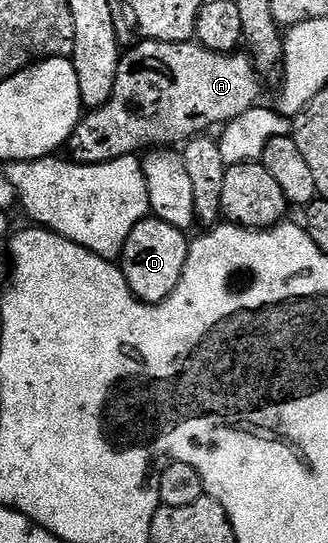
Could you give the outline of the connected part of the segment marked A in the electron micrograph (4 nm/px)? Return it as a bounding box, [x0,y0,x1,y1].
[67,39,262,163]

